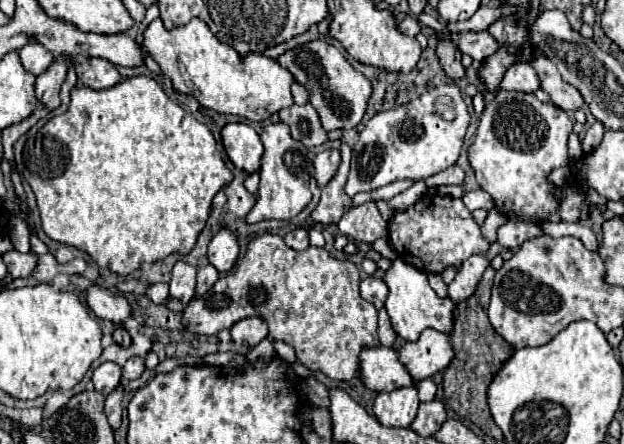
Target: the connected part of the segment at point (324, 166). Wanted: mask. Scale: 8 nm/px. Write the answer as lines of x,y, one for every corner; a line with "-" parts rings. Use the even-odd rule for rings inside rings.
328,149
316,155
314,159
314,179
318,187
324,187
326,181
330,181
340,165
340,151
338,149

